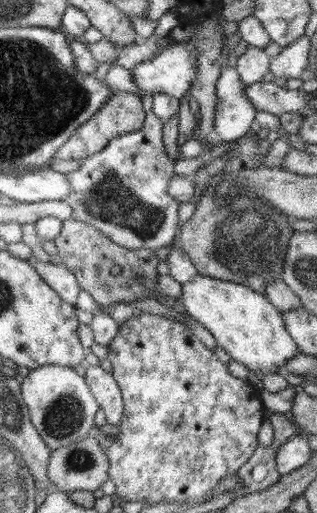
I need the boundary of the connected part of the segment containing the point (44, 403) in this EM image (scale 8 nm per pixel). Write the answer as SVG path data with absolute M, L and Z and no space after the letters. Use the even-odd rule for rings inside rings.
M43 366L30 370L20 384L30 421L52 450L87 438L95 429L95 413L100 409L84 376L71 367Z

